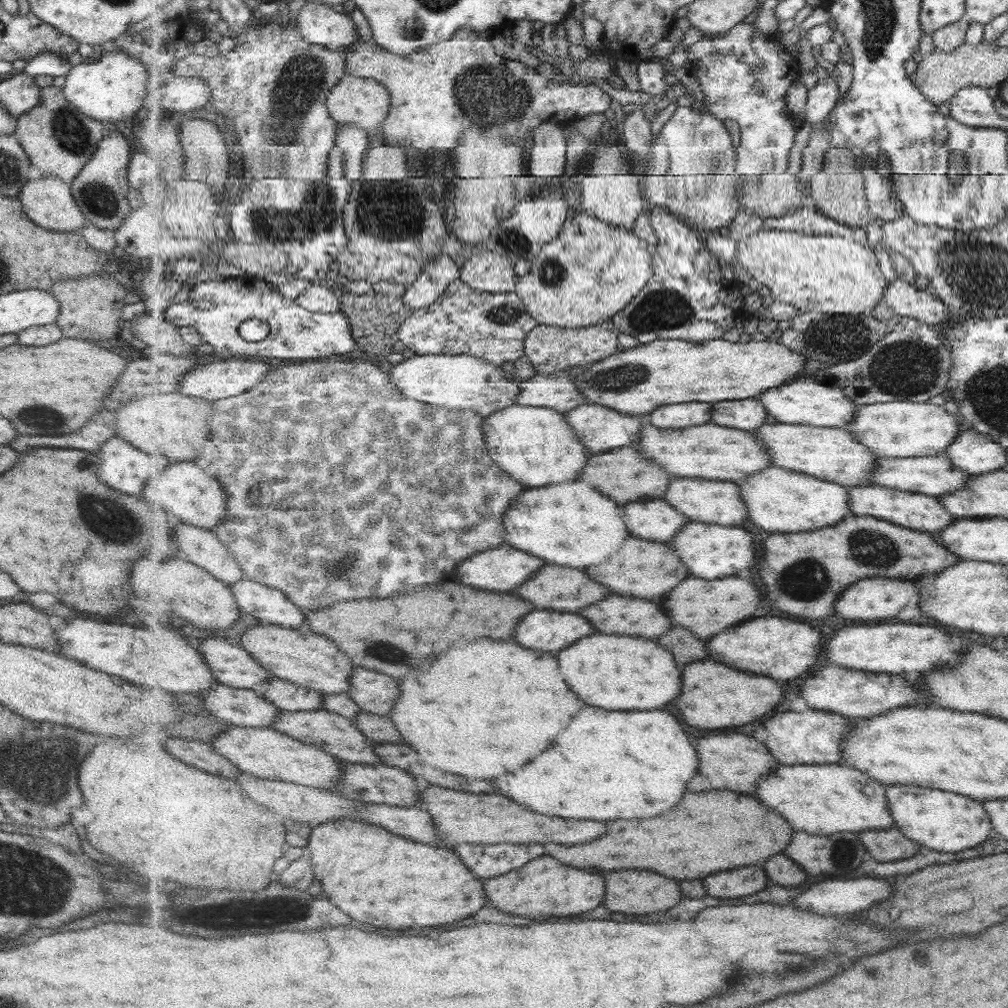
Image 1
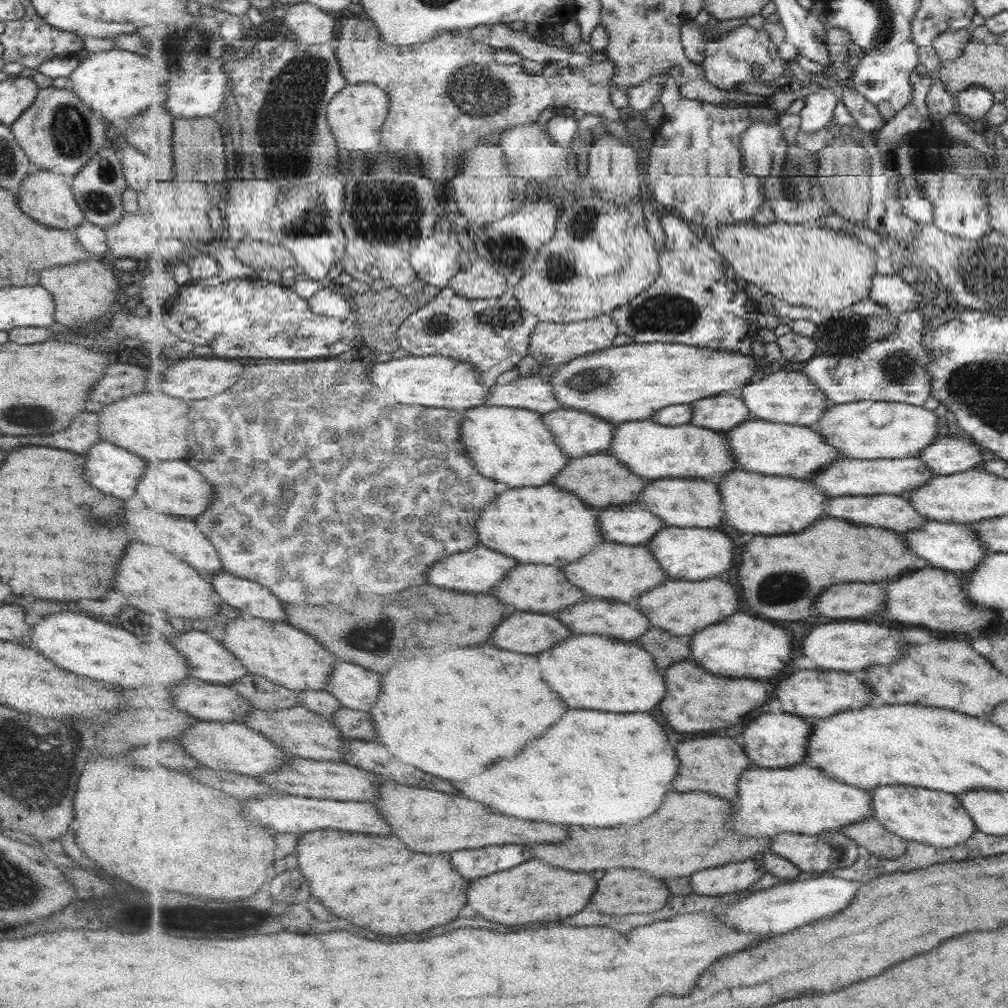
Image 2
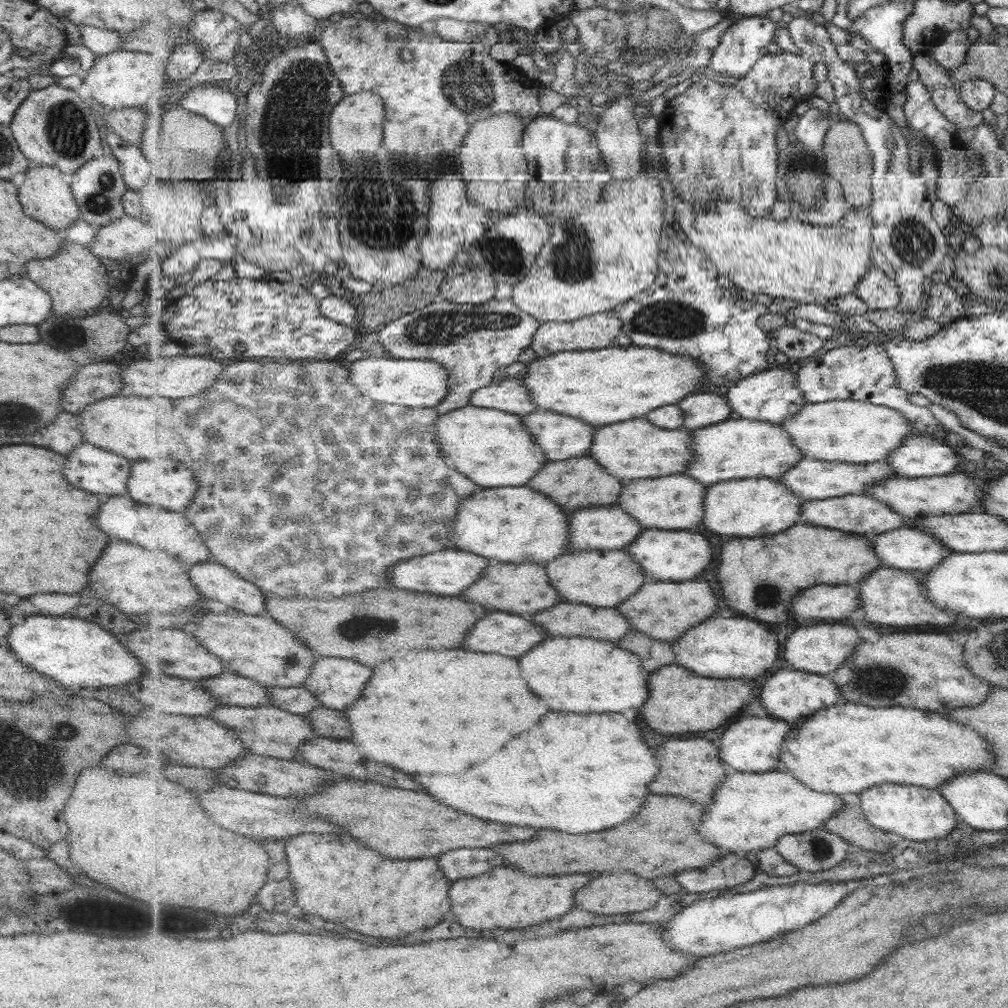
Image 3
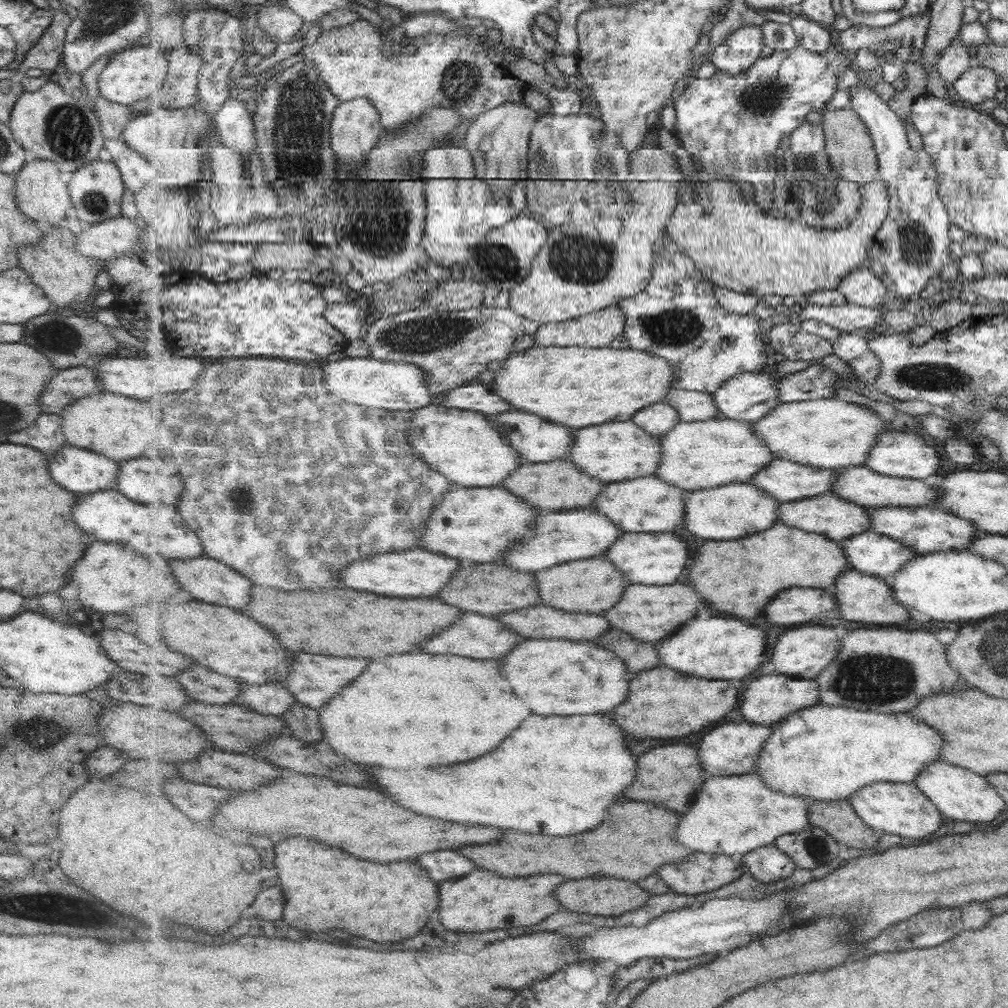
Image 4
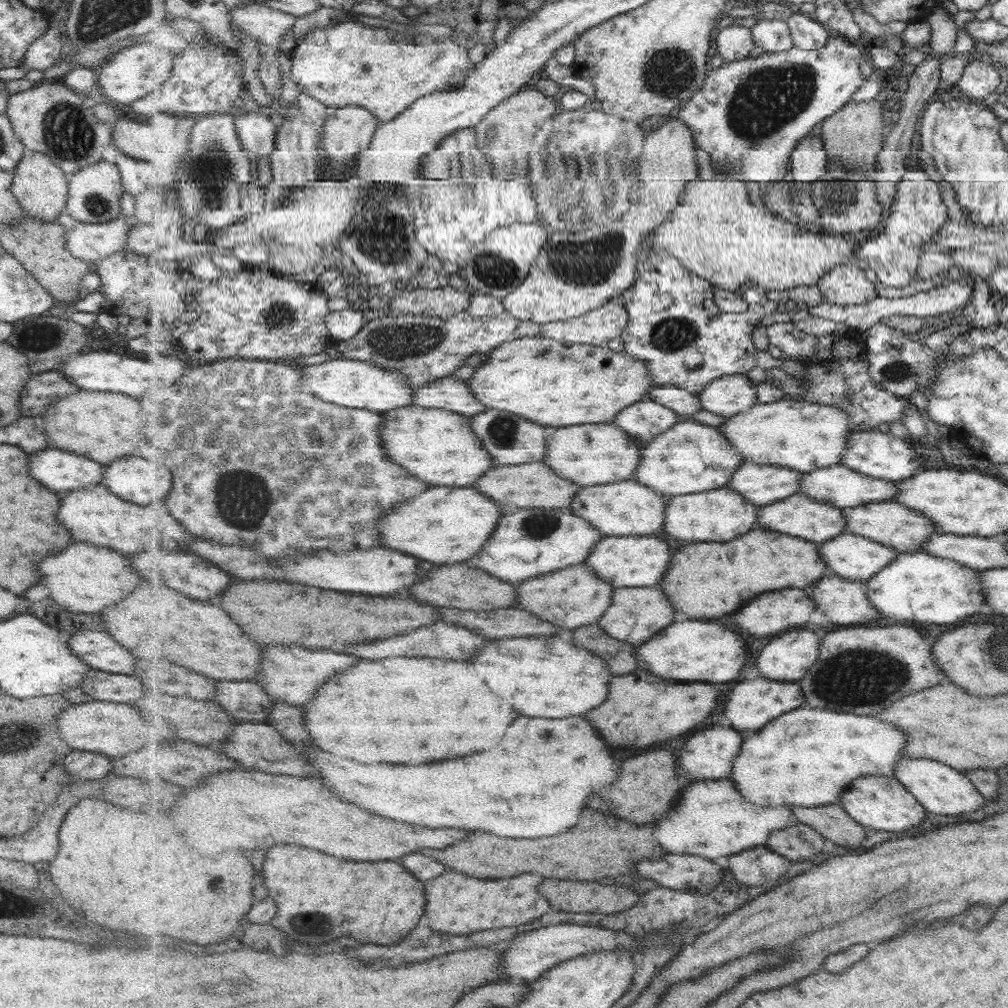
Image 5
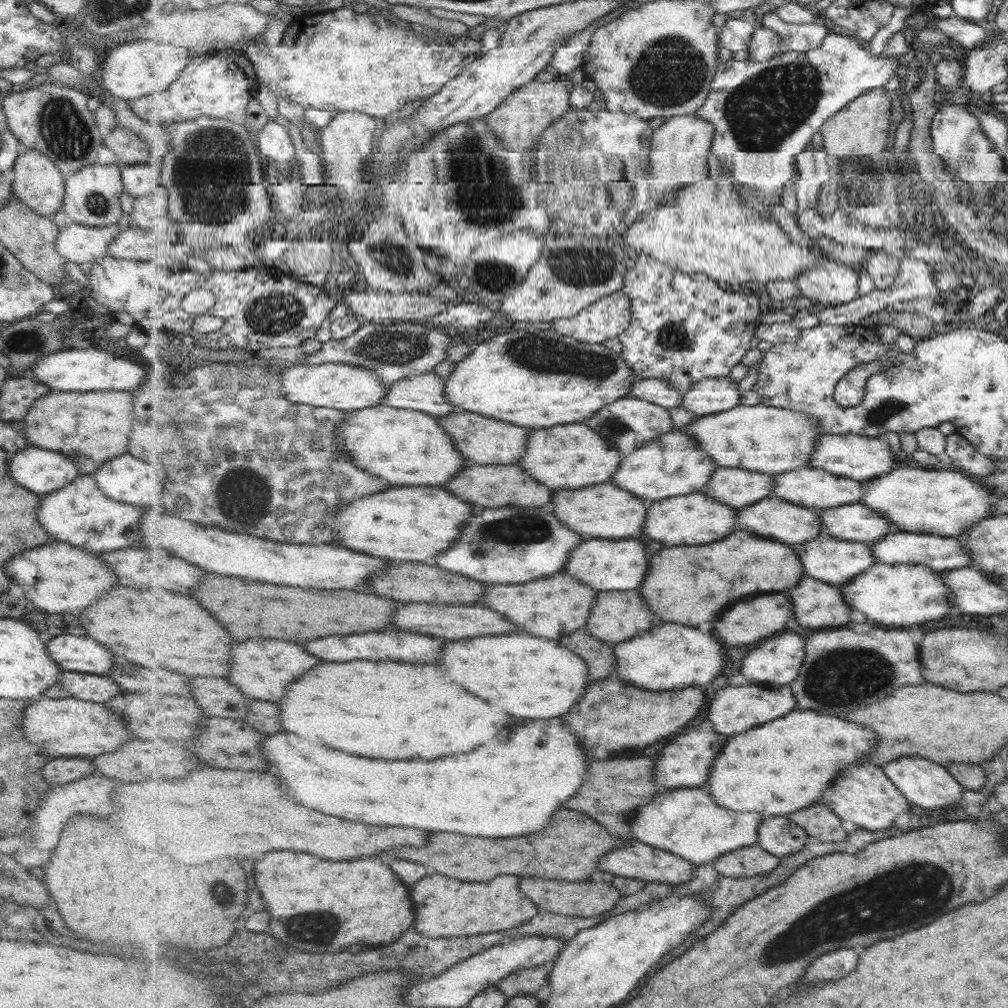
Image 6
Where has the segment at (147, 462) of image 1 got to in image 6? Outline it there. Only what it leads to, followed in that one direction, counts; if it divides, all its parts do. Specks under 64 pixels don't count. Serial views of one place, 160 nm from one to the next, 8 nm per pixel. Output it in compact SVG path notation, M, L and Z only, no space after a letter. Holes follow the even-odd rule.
M27 448L9 458L9 476L35 494L49 494L77 478L77 467L61 454Z

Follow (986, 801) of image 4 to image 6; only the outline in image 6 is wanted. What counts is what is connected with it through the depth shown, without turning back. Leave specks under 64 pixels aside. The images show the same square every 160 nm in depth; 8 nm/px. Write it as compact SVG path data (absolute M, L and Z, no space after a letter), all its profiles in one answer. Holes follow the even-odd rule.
M903 757L884 765L888 777L899 790L915 805L927 810L954 807L961 800L962 786L948 773L941 763L921 757Z

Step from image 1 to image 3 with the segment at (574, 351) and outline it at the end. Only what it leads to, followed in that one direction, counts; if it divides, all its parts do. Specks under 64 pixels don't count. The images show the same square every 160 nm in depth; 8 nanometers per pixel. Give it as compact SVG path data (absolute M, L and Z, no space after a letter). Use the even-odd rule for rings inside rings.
M615 310L600 312L576 321L545 321L537 329L536 337L533 338L532 349L536 358L545 358L564 351L605 349L612 347L615 338L621 334L622 329L623 322Z

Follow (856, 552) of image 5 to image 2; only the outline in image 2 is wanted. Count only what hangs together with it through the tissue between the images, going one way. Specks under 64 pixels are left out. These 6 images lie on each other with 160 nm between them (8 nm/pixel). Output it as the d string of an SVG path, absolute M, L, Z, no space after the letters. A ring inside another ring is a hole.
M928 521L927 524L905 533L909 548L929 565L950 573L973 570L989 552L980 541L978 534L966 524Z

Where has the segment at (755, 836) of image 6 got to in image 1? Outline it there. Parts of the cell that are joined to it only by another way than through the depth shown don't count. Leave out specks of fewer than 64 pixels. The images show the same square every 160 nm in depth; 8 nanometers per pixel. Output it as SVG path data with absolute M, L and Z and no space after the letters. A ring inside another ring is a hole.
M781 764L773 774L761 780L757 798L785 816L795 830L807 834L859 834L869 830L888 830L895 825L888 809L886 786L847 764Z

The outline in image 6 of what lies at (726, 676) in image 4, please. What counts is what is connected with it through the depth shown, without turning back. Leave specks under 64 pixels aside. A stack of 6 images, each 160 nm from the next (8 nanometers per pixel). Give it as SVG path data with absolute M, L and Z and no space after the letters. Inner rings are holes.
M663 620L643 635L615 645L616 672L621 680L645 688L645 690L673 690L689 686L705 686L719 676L727 664L723 644L711 634L703 634L699 628L669 624Z

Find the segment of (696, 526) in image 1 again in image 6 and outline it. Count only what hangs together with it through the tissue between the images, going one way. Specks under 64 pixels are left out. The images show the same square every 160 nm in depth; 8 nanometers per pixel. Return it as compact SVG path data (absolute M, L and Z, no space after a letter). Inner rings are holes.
M583 539L582 543L571 553L569 564L563 570L576 579L591 585L595 590L635 590L643 584L649 570L647 547L637 539Z

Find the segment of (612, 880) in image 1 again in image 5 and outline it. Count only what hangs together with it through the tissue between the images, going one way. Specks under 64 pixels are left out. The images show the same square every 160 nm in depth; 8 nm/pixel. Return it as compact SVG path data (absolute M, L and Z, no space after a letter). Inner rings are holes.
M547 880L541 884L541 892L545 898L549 898L549 902L565 912L572 913L598 913L603 915L611 915L623 912L623 910L629 910L633 908L637 902L639 902L639 893L627 886L605 886L601 885L599 888L600 881L589 881L589 882L571 882L571 880Z

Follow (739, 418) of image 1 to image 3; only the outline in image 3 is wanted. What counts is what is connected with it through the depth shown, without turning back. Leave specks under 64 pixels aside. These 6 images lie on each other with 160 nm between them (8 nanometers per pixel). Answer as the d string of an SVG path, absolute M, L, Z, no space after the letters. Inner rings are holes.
M707 391L694 392L678 405L684 411L683 428L687 431L716 425L736 417L727 398Z

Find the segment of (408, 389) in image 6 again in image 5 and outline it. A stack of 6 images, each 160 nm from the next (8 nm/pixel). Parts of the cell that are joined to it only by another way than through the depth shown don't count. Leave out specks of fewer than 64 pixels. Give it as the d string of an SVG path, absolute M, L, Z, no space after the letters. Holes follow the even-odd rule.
M455 377L438 378L429 386L414 390L413 406L443 409L471 418L486 412L485 404L477 400L468 382Z

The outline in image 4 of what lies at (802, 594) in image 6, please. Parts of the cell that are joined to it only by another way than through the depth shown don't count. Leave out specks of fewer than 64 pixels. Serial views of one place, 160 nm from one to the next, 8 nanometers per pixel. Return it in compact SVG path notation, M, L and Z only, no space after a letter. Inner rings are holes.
M857 569L845 571L833 587L841 618L869 624L903 624L911 620L909 609L894 597L893 587L878 576Z

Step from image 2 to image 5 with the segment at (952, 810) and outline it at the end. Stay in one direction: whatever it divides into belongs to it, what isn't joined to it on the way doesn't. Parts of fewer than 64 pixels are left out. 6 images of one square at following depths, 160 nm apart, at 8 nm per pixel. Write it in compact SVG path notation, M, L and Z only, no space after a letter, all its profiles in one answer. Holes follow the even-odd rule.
M864 776L852 782L852 785L844 792L838 803L851 818L861 823L861 826L869 830L881 830L886 832L903 832L917 828L927 818L926 808L915 798L915 795L897 777L893 776Z

